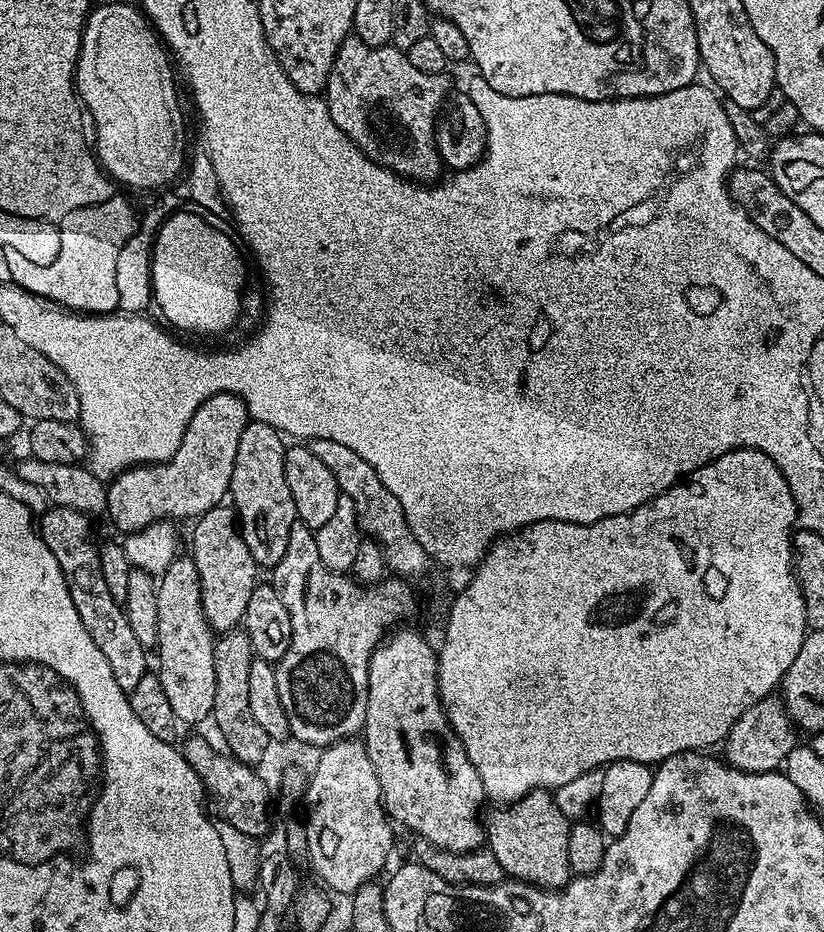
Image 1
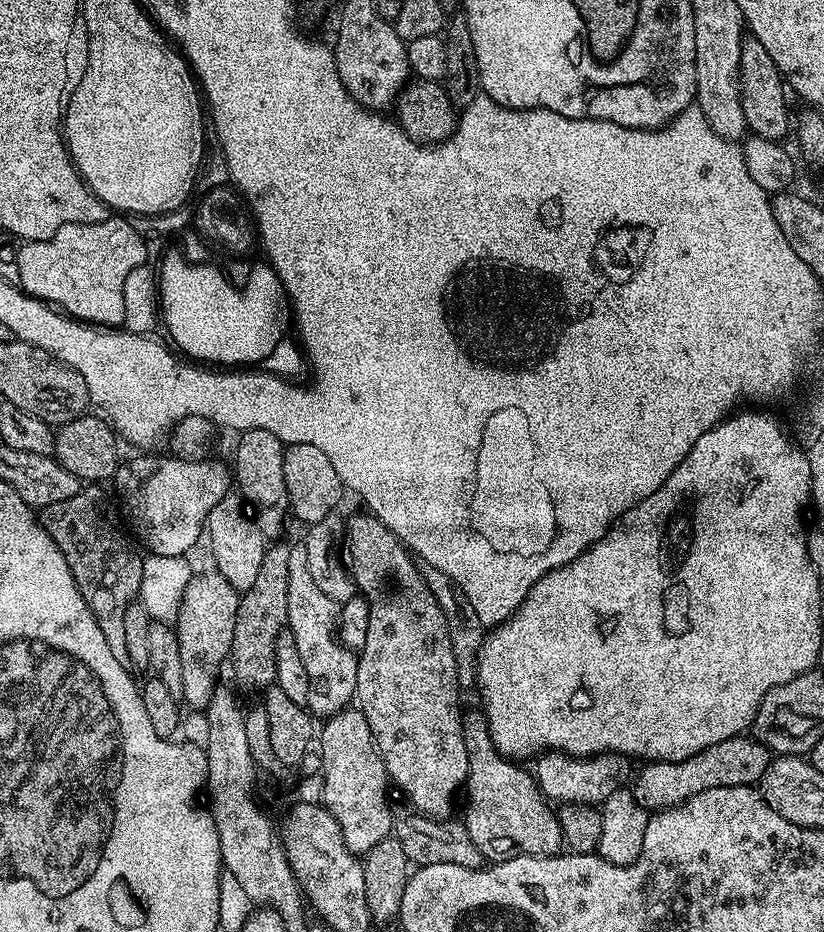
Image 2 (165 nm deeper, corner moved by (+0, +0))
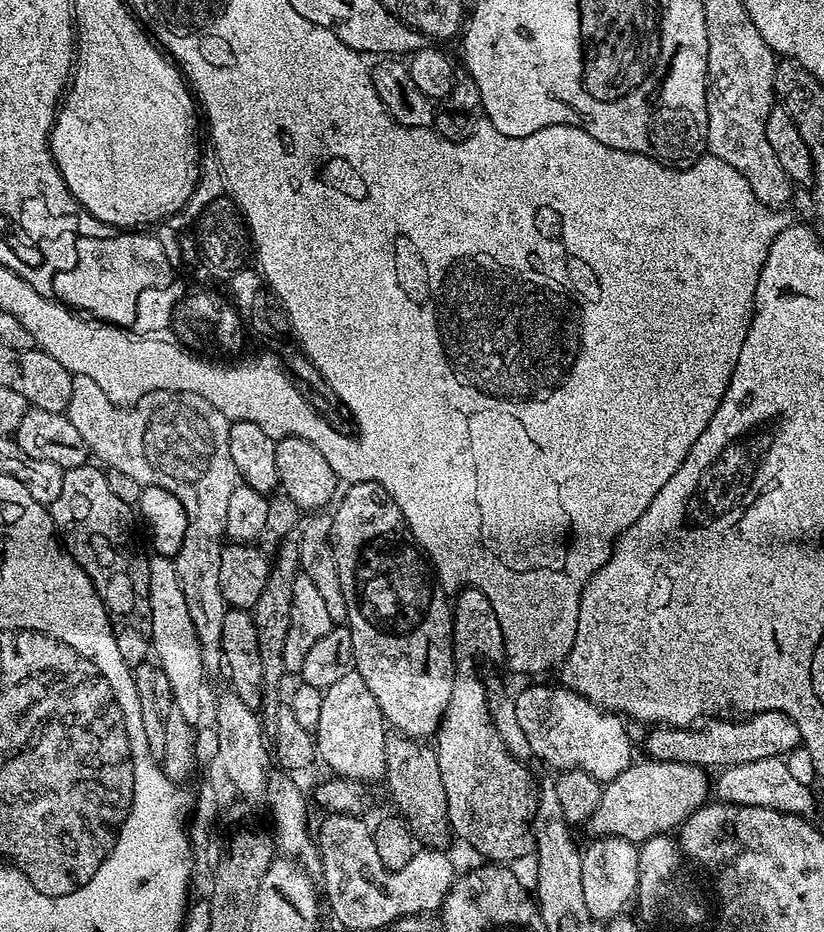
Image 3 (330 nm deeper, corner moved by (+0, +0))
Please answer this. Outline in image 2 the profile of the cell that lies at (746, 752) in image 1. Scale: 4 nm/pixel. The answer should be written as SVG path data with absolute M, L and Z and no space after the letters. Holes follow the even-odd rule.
M739 734L734 738L726 738L726 742L718 742L698 754L694 754L685 760L678 762L666 762L654 760L643 765L640 777L634 785L636 799L648 810L661 808L674 808L684 800L688 800L694 794L702 794L702 790L714 790L722 786L756 786L764 779L770 763L770 753L764 745L758 743L751 735Z

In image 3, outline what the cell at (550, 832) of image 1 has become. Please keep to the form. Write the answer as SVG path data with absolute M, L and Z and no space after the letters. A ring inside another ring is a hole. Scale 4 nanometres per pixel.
M463 587L454 596L452 608L452 657L456 659L454 686L450 690L450 706L446 706L446 714L440 727L436 729L434 747L438 758L438 770L442 770L442 786L446 790L446 806L448 807L448 826L456 832L476 852L481 852L488 862L512 862L520 860L533 851L532 819L536 813L537 781L528 766L516 760L506 750L502 738L498 738L498 730L494 730L494 722L488 709L488 692L484 689L484 680L476 669L476 660L505 659L502 626L498 622L498 614L494 614L494 606L490 606L490 598L477 588Z

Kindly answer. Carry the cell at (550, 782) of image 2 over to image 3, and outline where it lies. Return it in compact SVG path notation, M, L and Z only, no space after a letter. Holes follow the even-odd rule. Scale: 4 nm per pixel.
M536 684L515 693L518 722L530 741L532 755L552 770L586 770L601 782L618 778L634 762L629 725L617 713L605 712L566 687L555 687Z

